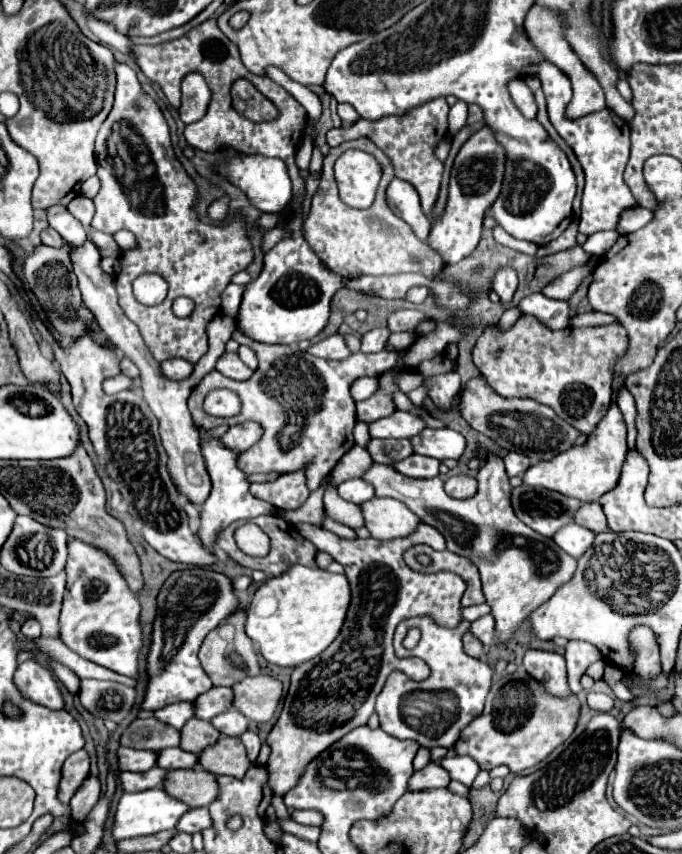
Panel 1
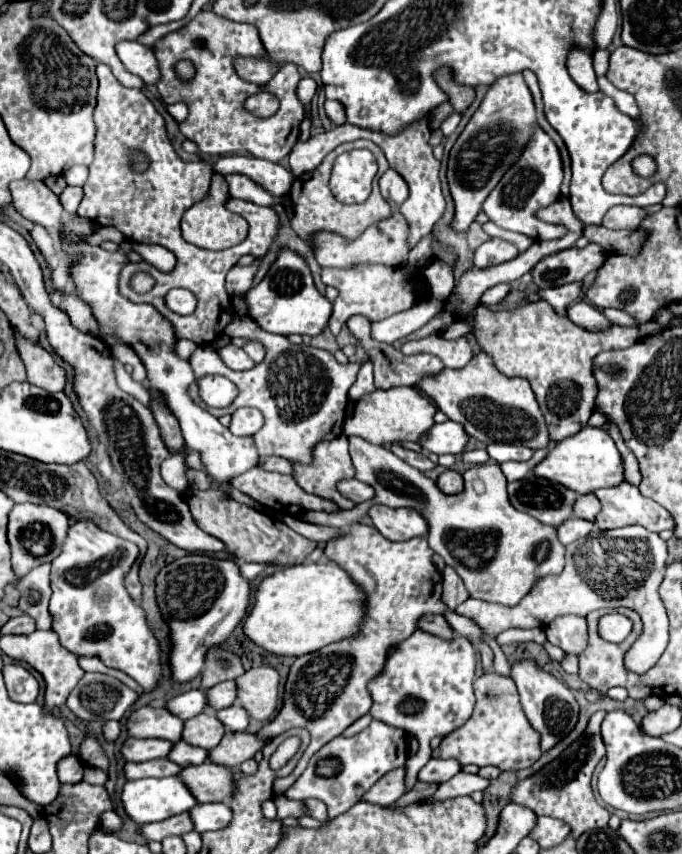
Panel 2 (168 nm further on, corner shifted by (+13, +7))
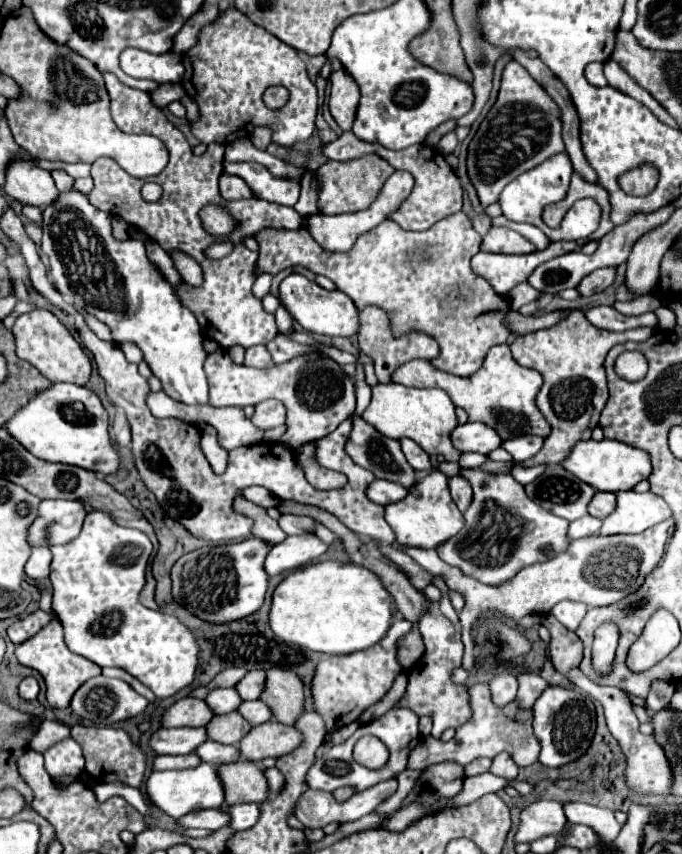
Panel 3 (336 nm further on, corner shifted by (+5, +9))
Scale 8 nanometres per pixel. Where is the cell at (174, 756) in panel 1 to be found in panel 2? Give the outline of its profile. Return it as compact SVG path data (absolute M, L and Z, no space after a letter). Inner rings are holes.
M177 741L169 755L167 755L171 761L175 761L177 765L181 767L187 767L187 765L199 765L207 759L207 751L201 749L201 747L193 747L193 745L187 745L185 741Z

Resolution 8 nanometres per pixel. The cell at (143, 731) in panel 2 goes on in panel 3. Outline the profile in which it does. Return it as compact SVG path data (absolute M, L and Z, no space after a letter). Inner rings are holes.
M185 697L163 715L163 727L205 727L213 717L215 713L205 699Z

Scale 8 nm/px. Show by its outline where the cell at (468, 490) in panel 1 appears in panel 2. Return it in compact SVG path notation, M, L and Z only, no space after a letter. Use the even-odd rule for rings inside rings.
M443 471L437 479L437 487L447 493L447 495L455 495L463 489L463 477L457 473L457 471Z

